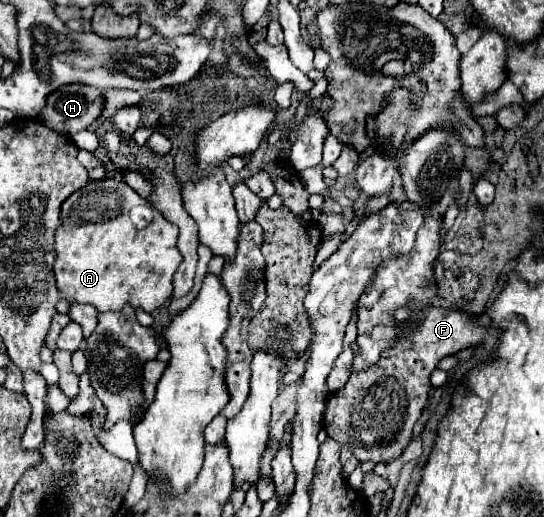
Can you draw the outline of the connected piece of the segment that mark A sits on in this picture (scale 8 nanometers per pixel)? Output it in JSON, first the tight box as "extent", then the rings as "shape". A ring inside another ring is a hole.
{"extent":[54,190,182,312],"shape":[[[76,190],[64,200],[60,208],[62,224],[54,242],[54,274],[64,300],[94,304],[100,312],[122,310],[124,304],[152,312],[170,298],[172,276],[182,262],[176,250],[178,226],[156,210],[152,224],[138,230],[128,216],[130,208],[138,204],[146,204],[146,200],[134,190]],[[108,196],[112,196],[112,202],[104,202]]]}

